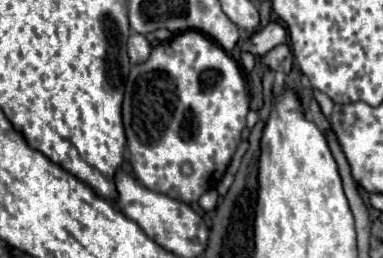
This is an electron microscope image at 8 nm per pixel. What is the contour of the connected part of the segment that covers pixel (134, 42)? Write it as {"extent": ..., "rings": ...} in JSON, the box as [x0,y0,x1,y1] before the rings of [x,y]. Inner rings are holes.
{"extent":[129,34,151,64],"rings":[[[131,34],[129,36],[129,60],[131,64],[141,64],[149,58],[149,52],[151,52],[151,46],[149,46],[149,40],[141,34]]]}

